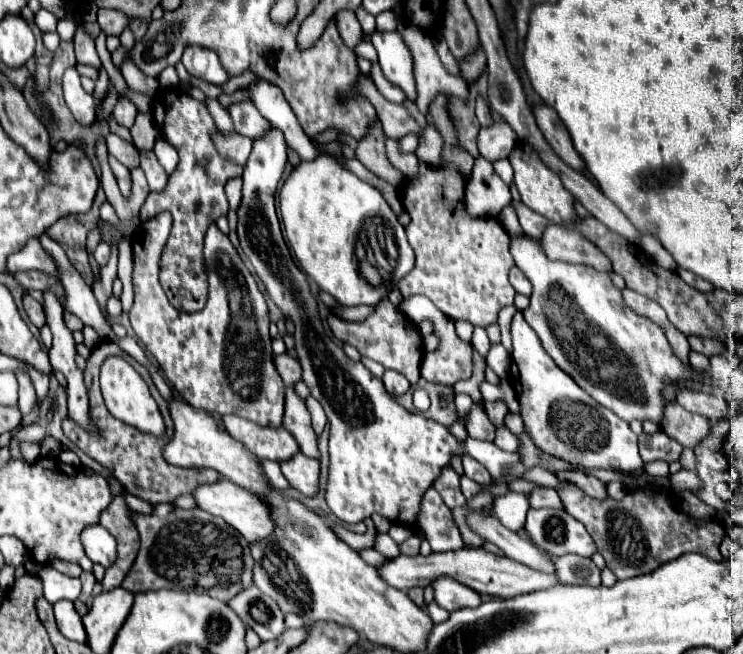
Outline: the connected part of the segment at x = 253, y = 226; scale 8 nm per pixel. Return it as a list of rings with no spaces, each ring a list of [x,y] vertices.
[[[273,126],[269,134],[261,140],[253,142],[253,152],[245,164],[243,172],[243,200],[237,210],[239,224],[237,224],[237,234],[241,248],[245,256],[251,260],[257,276],[261,282],[267,286],[267,292],[271,300],[283,310],[287,318],[295,322],[295,352],[299,356],[299,362],[303,366],[303,382],[309,386],[311,396],[315,396],[331,424],[331,438],[329,438],[329,476],[327,476],[327,488],[325,488],[325,502],[331,508],[331,512],[347,522],[347,524],[359,524],[371,514],[381,514],[383,518],[391,520],[391,524],[407,526],[411,530],[417,528],[417,518],[421,512],[421,500],[423,494],[433,482],[439,478],[441,470],[451,464],[453,456],[471,456],[477,462],[481,462],[493,478],[505,478],[505,468],[511,464],[519,462],[517,452],[501,452],[493,442],[483,442],[475,438],[457,440],[447,426],[425,418],[421,414],[407,412],[401,404],[397,404],[387,392],[383,382],[373,376],[365,366],[351,362],[345,352],[333,342],[329,336],[329,330],[321,324],[321,318],[317,314],[317,298],[311,294],[309,280],[305,272],[295,264],[291,258],[291,252],[281,236],[279,220],[275,214],[275,190],[277,184],[285,172],[287,164],[287,146],[283,134]]]

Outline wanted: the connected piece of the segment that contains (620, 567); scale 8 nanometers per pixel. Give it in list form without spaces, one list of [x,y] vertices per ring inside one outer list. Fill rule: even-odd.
[[[563,482],[557,486],[557,494],[565,510],[585,524],[587,532],[597,544],[599,554],[605,558],[607,568],[619,580],[649,574],[657,566],[681,556],[683,552],[697,552],[713,560],[721,560],[721,526],[725,524],[715,520],[695,524],[695,520],[677,506],[677,500],[671,492],[657,488],[651,490],[653,494],[647,494],[645,490],[629,490],[623,500],[613,500],[611,496],[607,496],[605,500],[595,500],[573,482]]]

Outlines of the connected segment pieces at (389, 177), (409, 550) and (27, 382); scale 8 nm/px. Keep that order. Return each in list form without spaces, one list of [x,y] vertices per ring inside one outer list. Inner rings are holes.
[[[377,120],[377,136],[373,136],[373,140],[361,140],[357,150],[355,150],[355,158],[369,170],[377,172],[383,180],[387,180],[393,186],[401,186],[403,176],[399,172],[395,172],[395,168],[391,168],[387,156],[385,156],[385,148],[383,148],[383,130],[381,124]]]
[[[413,534],[409,536],[401,546],[401,552],[407,554],[407,556],[417,556],[419,554],[419,546],[421,546],[421,536],[419,534]]]
[[[17,370],[15,376],[17,376],[17,382],[19,382],[19,408],[21,408],[21,414],[29,414],[33,410],[35,402],[37,402],[33,382],[31,382],[31,378],[25,370]]]

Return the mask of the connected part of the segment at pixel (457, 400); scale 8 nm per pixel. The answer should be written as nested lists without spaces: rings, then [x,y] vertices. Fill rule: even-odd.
[[[458,394],[454,398],[454,404],[460,418],[465,419],[473,402],[470,396],[467,396],[466,394]]]

